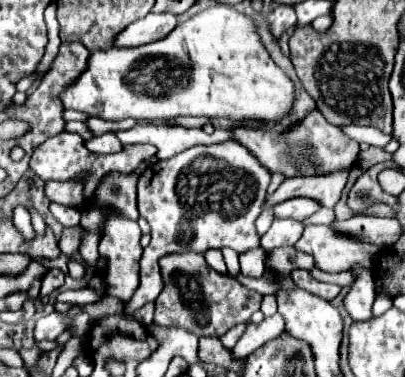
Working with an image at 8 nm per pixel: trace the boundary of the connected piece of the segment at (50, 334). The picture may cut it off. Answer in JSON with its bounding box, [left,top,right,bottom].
[34,307,79,341]

